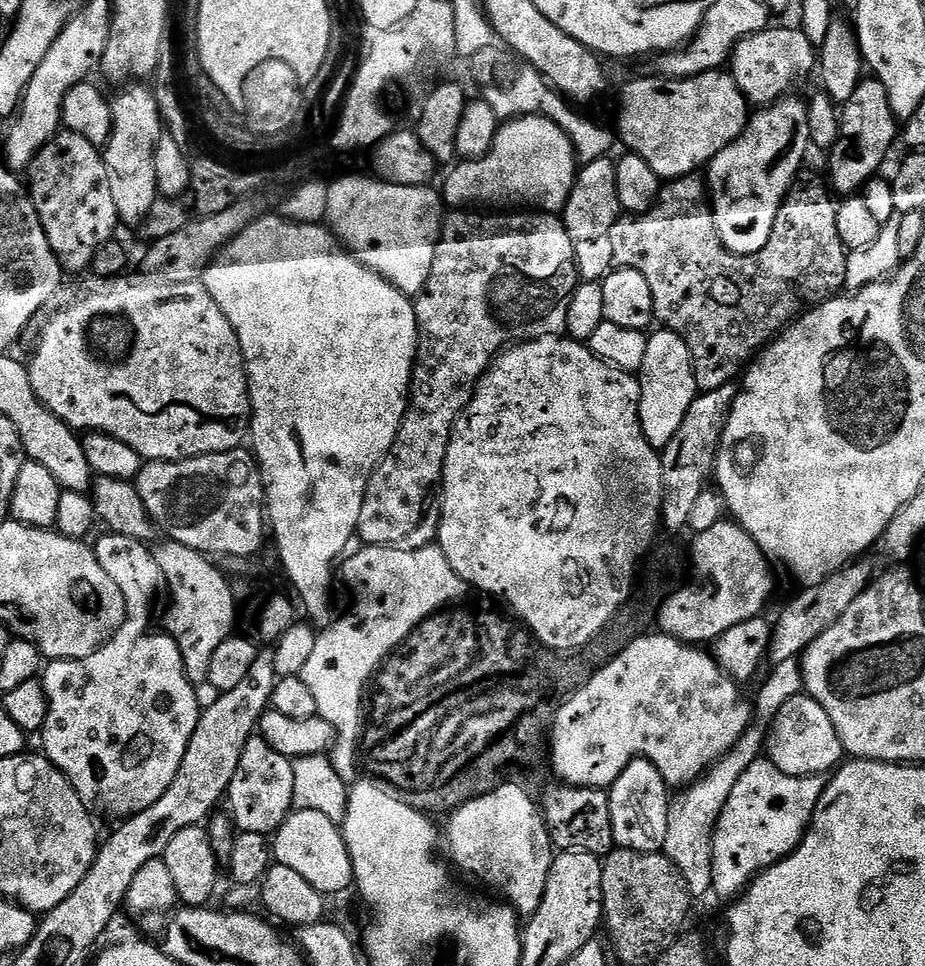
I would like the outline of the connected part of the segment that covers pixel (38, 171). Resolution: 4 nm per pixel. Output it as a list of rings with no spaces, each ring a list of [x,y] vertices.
[[[61,131],[53,136],[33,158],[26,169],[26,175],[28,175],[26,184],[30,189],[34,206],[38,210],[38,218],[46,230],[46,238],[58,258],[61,269],[65,273],[80,272],[83,268],[85,271],[91,265],[96,251],[117,235],[116,203],[114,194],[110,194],[112,177],[108,175],[108,167],[104,164],[101,149],[77,132]]]

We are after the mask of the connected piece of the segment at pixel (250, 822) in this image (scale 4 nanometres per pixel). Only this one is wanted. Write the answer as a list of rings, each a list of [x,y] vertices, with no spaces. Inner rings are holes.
[[[255,734],[246,742],[245,749],[242,750],[242,756],[238,761],[238,768],[234,773],[233,781],[230,782],[226,795],[226,804],[228,802],[230,819],[240,832],[262,832],[265,834],[274,834],[282,826],[282,822],[293,811],[294,802],[294,766],[292,760],[287,756],[278,754],[274,746],[270,746],[264,740],[264,737]]]

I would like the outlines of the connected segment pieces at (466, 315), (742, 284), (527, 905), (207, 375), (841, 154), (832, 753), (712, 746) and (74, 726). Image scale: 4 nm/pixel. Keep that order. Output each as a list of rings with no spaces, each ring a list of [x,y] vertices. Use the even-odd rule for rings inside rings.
[[[452,210],[443,217],[440,225],[440,239],[436,241],[436,249],[434,250],[434,266],[430,266],[430,278],[426,282],[426,286],[421,290],[420,295],[415,297],[414,307],[416,310],[416,325],[420,328],[420,345],[416,351],[416,368],[412,371],[412,388],[408,391],[408,413],[404,416],[402,426],[398,430],[398,434],[394,438],[394,446],[390,446],[388,453],[382,458],[382,462],[374,470],[374,474],[370,478],[370,482],[366,486],[366,494],[364,495],[364,501],[362,502],[362,514],[358,518],[356,523],[356,530],[359,539],[364,539],[365,545],[374,548],[397,548],[398,550],[418,550],[424,548],[427,544],[433,543],[436,540],[436,531],[440,525],[440,498],[442,495],[442,481],[444,478],[444,463],[446,462],[446,450],[448,449],[448,443],[452,437],[452,427],[456,425],[456,419],[464,415],[465,408],[468,407],[468,403],[472,401],[472,395],[476,393],[476,385],[479,384],[480,379],[484,376],[485,372],[492,367],[493,360],[505,351],[509,346],[526,340],[537,340],[540,336],[559,336],[568,327],[568,311],[570,310],[570,302],[572,301],[572,295],[576,292],[576,286],[578,283],[578,273],[576,270],[576,259],[574,258],[574,250],[576,245],[570,238],[570,234],[566,230],[563,219],[559,215],[549,214],[547,212],[538,212],[535,210],[516,210],[511,214],[481,214],[476,210]]]
[[[696,174],[661,187],[651,210],[621,215],[607,234],[614,246],[615,267],[633,268],[646,278],[654,298],[655,319],[659,323],[661,320],[667,331],[678,334],[686,342],[700,392],[718,390],[733,383],[773,337],[805,310],[833,299],[845,287],[849,249],[845,248],[842,238],[838,238],[833,193],[825,181],[823,184],[820,180],[803,180],[789,188],[774,218],[770,242],[766,242],[758,254],[739,256],[724,245],[714,226],[705,181]]]
[[[501,783],[485,796],[466,802],[447,817],[448,825],[442,828],[442,840],[448,843],[451,863],[461,868],[468,876],[473,876],[480,884],[501,892],[503,899],[516,909],[521,917],[527,918],[538,910],[542,894],[546,894],[546,878],[550,878],[554,845],[544,814],[539,803],[528,797],[524,788],[516,784]]]
[[[121,274],[115,278],[104,278],[93,292],[85,294],[81,300],[65,306],[61,312],[56,312],[48,320],[48,325],[40,332],[40,341],[32,352],[32,361],[27,361],[26,367],[30,374],[30,386],[34,386],[34,394],[49,408],[62,422],[66,422],[73,430],[80,434],[103,432],[105,436],[112,436],[115,440],[126,442],[141,458],[149,460],[185,460],[202,454],[215,452],[229,452],[232,448],[239,448],[245,443],[250,432],[252,422],[252,407],[248,393],[248,375],[244,369],[242,350],[238,342],[238,334],[234,334],[234,326],[222,314],[218,302],[210,298],[203,283],[170,282],[159,278],[149,278],[147,275],[128,277]]]
[[[875,78],[861,80],[850,100],[839,109],[839,119],[840,135],[830,149],[828,172],[832,175],[831,191],[837,197],[848,198],[859,193],[879,173],[876,171],[883,166],[892,143],[898,140],[898,121],[892,112],[886,86]]]
[[[807,694],[790,697],[773,721],[765,743],[767,759],[792,777],[823,775],[833,771],[843,759],[841,739],[819,702]]]
[[[652,635],[639,636],[618,658],[592,672],[568,701],[555,709],[556,765],[551,771],[560,775],[565,785],[607,789],[631,760],[640,757],[658,766],[669,786],[693,785],[735,746],[752,723],[753,705],[740,697],[737,681],[720,669],[715,656],[673,636]]]
[[[121,628],[86,659],[53,660],[42,672],[42,683],[48,691],[48,717],[42,729],[43,755],[66,774],[81,796],[93,796],[120,818],[154,806],[170,789],[202,711],[202,703],[196,697],[197,685],[188,679],[183,660],[174,658],[176,641],[167,634],[152,635],[149,630],[136,628],[136,632],[128,632]]]

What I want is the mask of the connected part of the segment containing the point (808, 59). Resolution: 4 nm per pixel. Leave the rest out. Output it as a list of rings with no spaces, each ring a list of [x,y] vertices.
[[[770,26],[765,32],[759,32],[742,42],[738,42],[738,46],[732,52],[730,75],[736,79],[736,85],[742,90],[742,94],[748,100],[749,105],[767,106],[775,104],[785,94],[791,93],[793,91],[792,83],[799,76],[808,76],[811,72],[813,75],[817,64],[817,49],[812,46],[810,39],[806,38],[806,34],[799,27],[776,28],[776,26]]]

